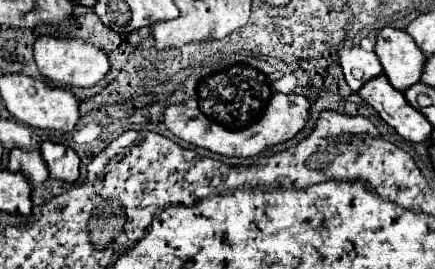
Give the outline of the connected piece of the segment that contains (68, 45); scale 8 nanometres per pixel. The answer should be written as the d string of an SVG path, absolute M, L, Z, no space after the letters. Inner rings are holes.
M39 35L35 45L33 45L33 53L35 53L35 63L39 67L39 71L49 77L53 83L57 85L75 85L75 87L91 87L97 81L101 81L107 71L109 71L109 61L103 49L85 43L79 37L53 37L53 35Z

